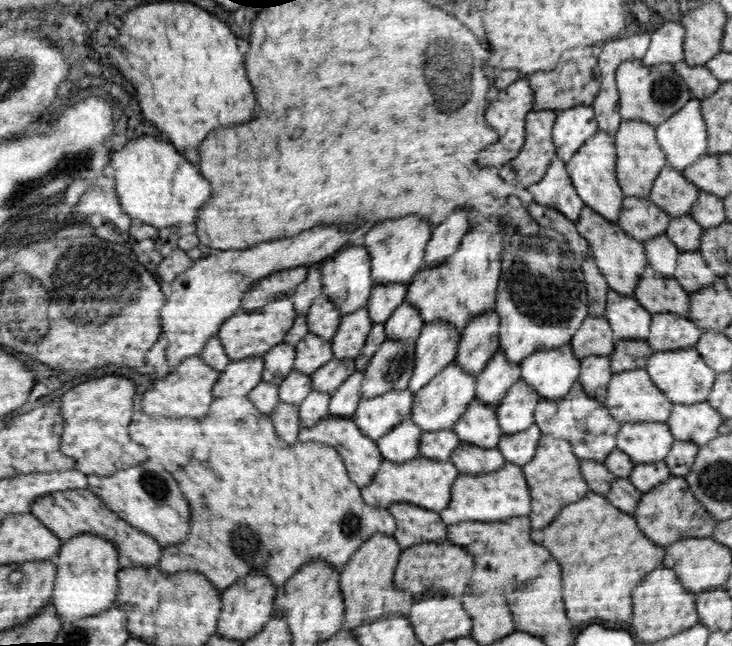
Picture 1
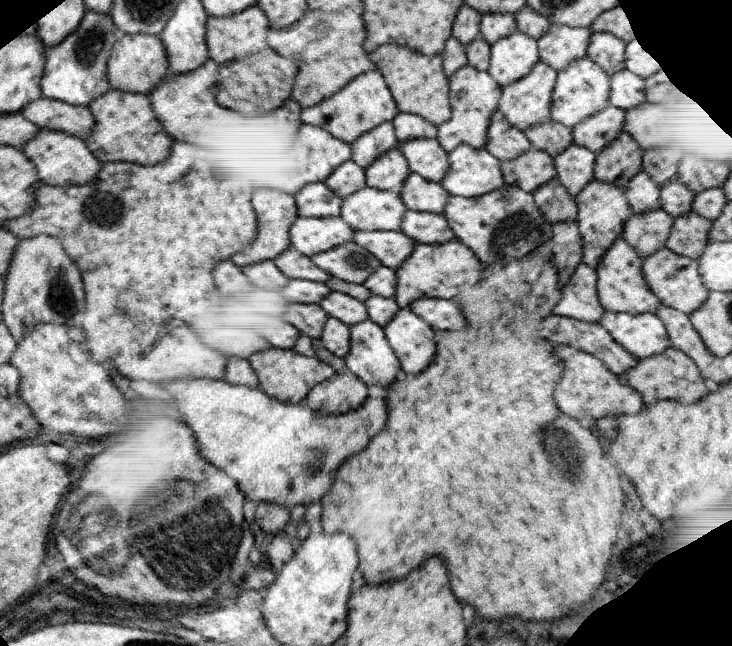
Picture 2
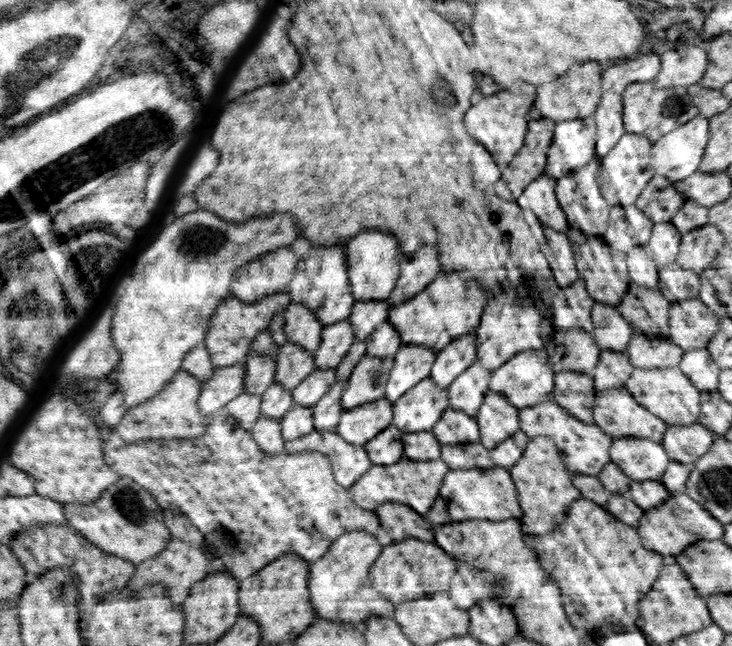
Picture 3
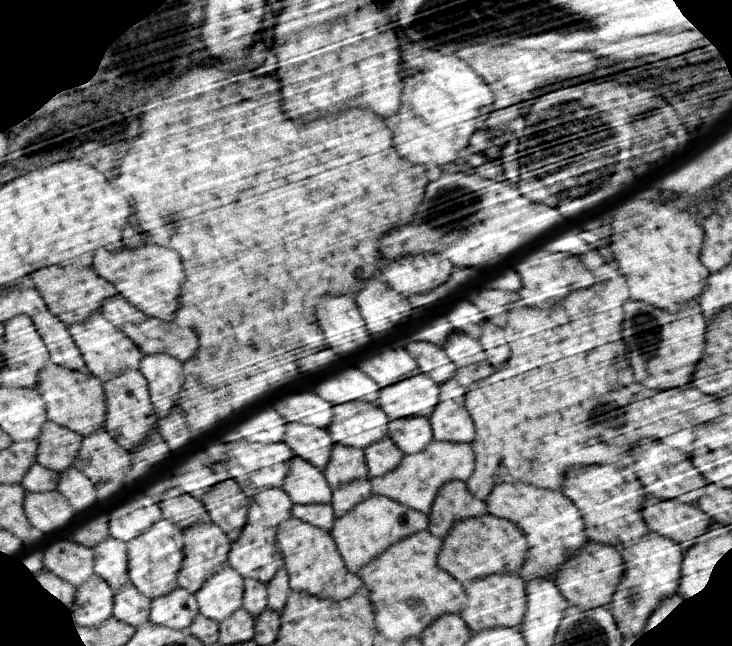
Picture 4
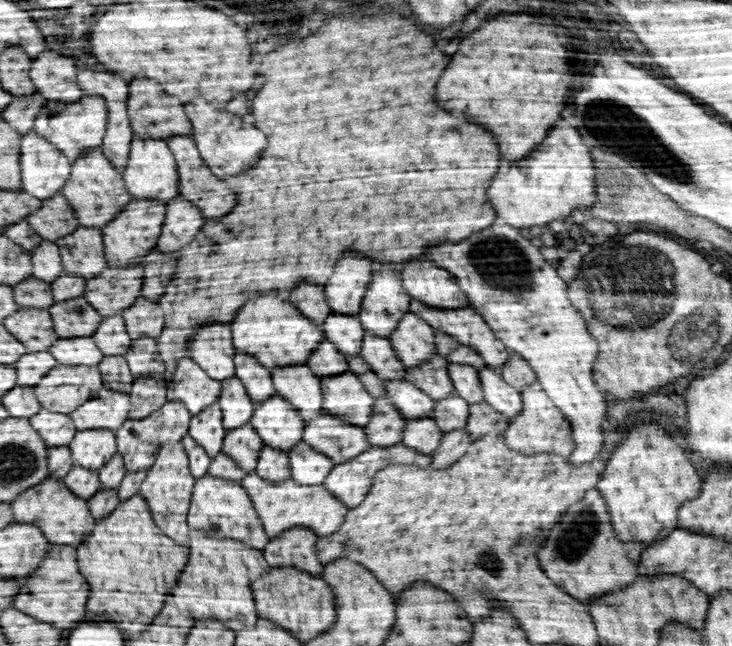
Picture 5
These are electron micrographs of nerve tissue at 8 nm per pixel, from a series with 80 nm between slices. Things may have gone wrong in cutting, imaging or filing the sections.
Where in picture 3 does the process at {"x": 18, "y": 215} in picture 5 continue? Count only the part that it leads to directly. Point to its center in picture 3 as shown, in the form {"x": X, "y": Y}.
{"x": 711, "y": 188}

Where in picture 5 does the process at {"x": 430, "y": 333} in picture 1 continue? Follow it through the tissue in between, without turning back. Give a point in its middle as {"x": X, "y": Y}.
{"x": 299, "y": 385}

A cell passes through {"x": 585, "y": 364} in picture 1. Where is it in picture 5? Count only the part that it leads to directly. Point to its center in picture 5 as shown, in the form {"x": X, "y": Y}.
{"x": 147, "y": 394}

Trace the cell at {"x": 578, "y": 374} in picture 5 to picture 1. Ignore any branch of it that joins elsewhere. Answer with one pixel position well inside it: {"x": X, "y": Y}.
{"x": 203, "y": 298}

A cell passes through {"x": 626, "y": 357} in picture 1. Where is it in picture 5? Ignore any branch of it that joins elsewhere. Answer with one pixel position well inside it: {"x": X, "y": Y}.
{"x": 116, "y": 373}

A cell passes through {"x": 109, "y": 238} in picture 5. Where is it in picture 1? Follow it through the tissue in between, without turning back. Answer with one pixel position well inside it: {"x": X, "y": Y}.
{"x": 592, "y": 174}

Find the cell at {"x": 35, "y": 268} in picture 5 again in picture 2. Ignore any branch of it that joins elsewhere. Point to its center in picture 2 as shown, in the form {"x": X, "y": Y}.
{"x": 676, "y": 199}

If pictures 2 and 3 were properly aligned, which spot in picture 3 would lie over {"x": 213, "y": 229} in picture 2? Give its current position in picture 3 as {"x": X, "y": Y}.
{"x": 290, "y": 473}

